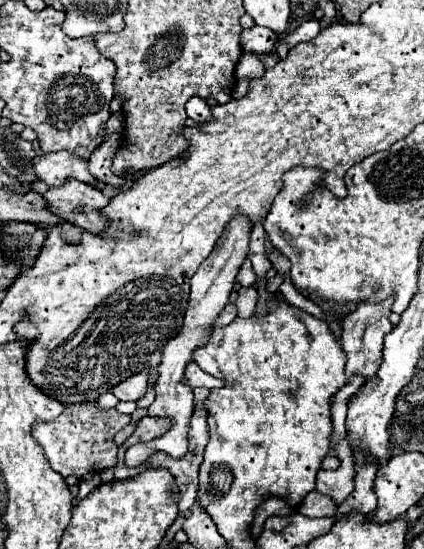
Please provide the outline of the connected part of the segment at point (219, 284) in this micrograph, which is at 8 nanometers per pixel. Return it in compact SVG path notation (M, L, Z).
M235 216L227 224L223 236L217 240L211 256L207 256L207 260L201 264L201 268L191 278L191 296L189 296L189 308L185 312L185 322L183 322L183 328L179 330L179 334L175 336L175 340L171 340L163 348L163 360L161 360L161 364L157 368L159 370L159 378L157 378L157 384L155 384L157 396L155 396L155 402L147 410L149 416L169 418L173 424L161 438L149 442L149 444L131 446L127 450L127 454L125 454L125 464L127 466L139 466L155 450L167 452L173 458L181 458L187 452L187 432L189 432L189 420L191 420L195 404L193 404L193 390L187 388L187 384L183 384L183 372L185 372L185 366L193 360L191 352L195 348L199 348L199 344L205 344L203 340L207 340L211 324L215 322L217 314L221 312L221 308L229 300L235 276L237 276L243 260L249 254L249 234L251 234L251 226L249 226L247 218Z

